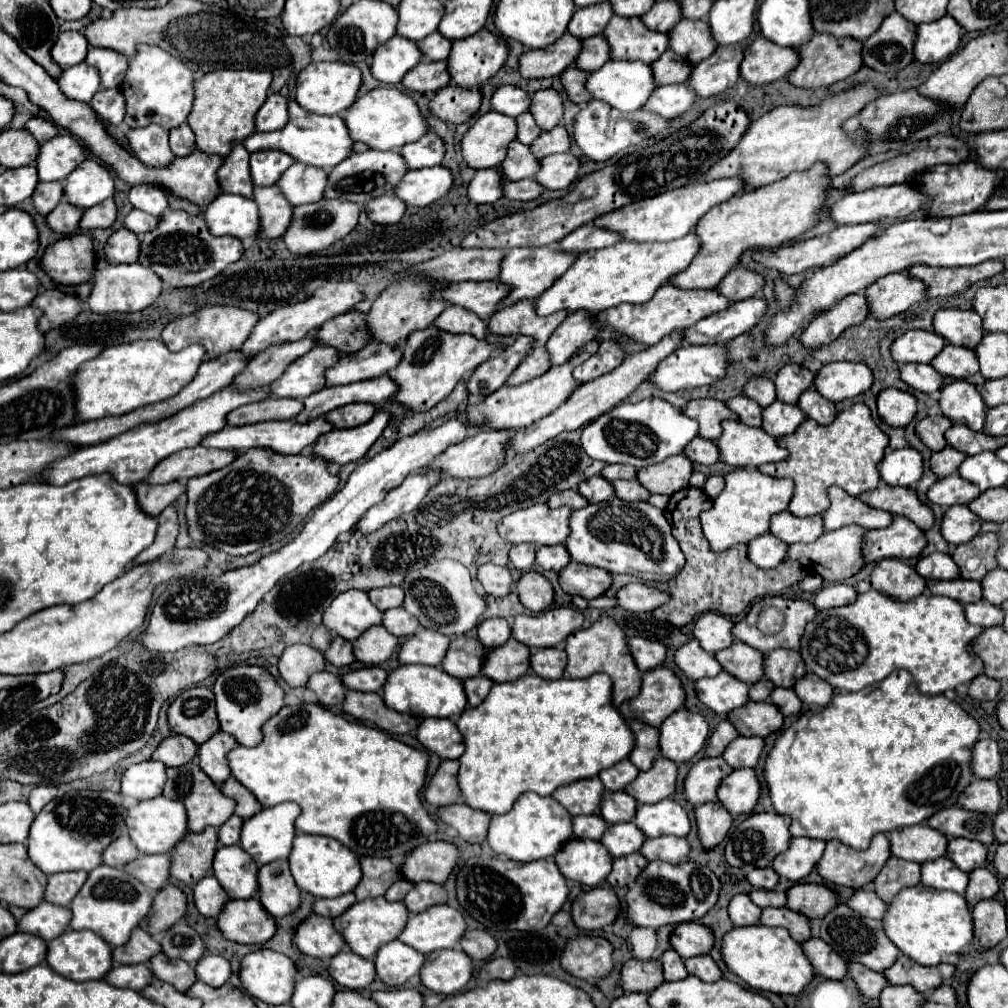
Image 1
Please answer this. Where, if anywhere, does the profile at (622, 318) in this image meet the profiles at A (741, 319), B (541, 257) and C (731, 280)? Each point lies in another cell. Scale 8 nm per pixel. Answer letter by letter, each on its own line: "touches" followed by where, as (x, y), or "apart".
A: touches (707, 316)
B: apart
C: touches (722, 294)

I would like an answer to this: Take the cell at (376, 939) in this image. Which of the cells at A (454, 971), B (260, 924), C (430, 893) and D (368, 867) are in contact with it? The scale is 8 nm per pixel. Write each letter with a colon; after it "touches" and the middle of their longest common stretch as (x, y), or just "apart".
A: apart
B: apart
C: touches (406, 907)
D: touches (370, 898)

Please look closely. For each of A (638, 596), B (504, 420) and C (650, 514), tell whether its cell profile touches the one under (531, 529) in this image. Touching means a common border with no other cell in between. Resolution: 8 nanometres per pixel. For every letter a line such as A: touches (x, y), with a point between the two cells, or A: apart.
A: apart
B: apart
C: touches (568, 526)

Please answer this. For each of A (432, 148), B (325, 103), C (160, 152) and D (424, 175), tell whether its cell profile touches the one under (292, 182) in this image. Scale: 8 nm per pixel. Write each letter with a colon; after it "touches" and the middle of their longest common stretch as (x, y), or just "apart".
A: apart
B: apart
C: apart
D: apart

